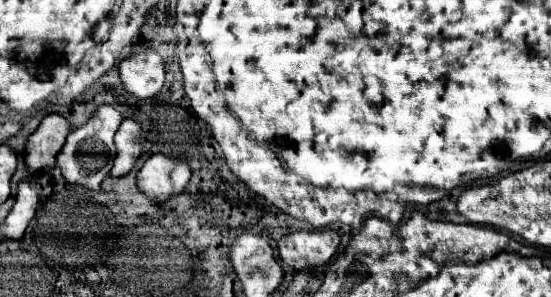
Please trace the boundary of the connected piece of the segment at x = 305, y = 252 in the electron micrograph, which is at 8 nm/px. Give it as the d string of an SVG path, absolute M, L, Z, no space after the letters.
M331 229L295 231L277 241L281 259L293 269L315 271L331 261L339 247L339 235Z

